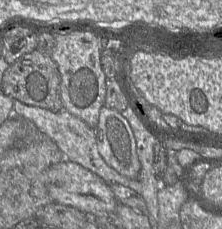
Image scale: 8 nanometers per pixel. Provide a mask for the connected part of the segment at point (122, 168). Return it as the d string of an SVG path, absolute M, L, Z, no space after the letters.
M104 105L95 127L98 150L105 162L128 178L137 178L141 163L136 140L128 120L121 112Z

